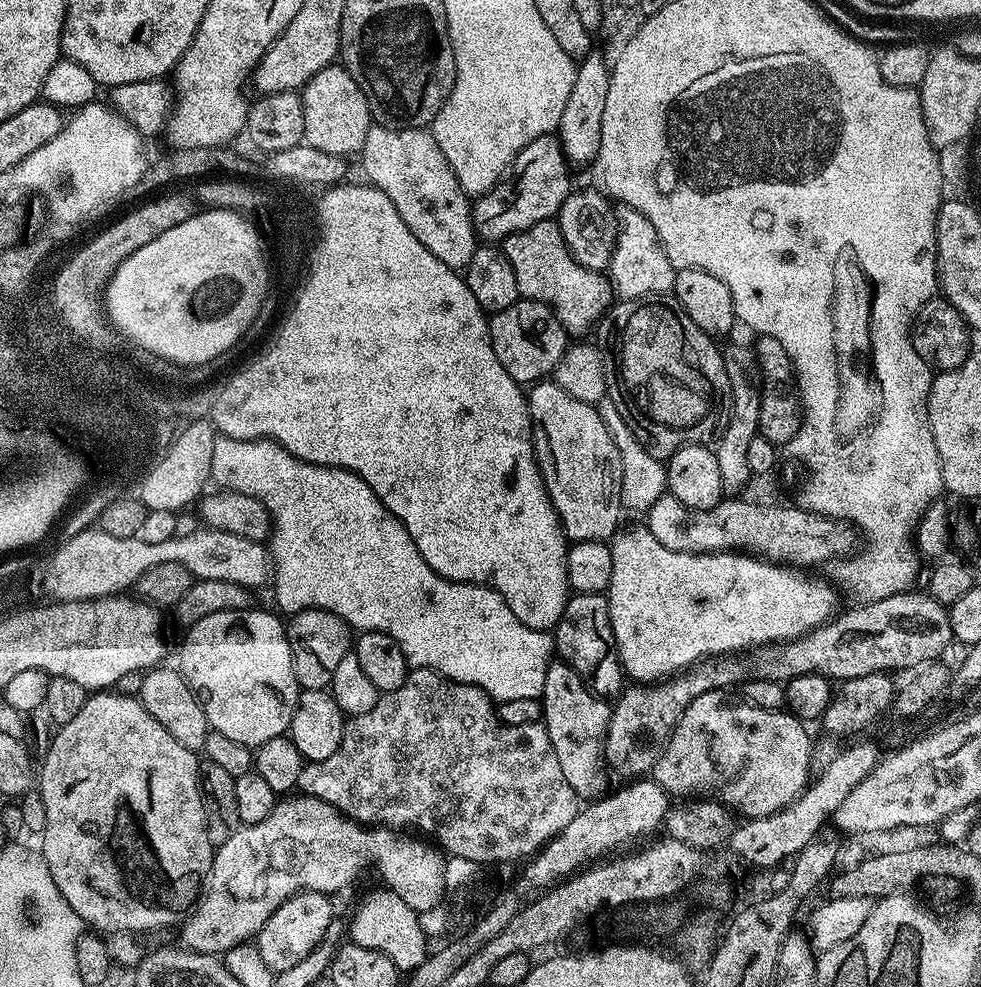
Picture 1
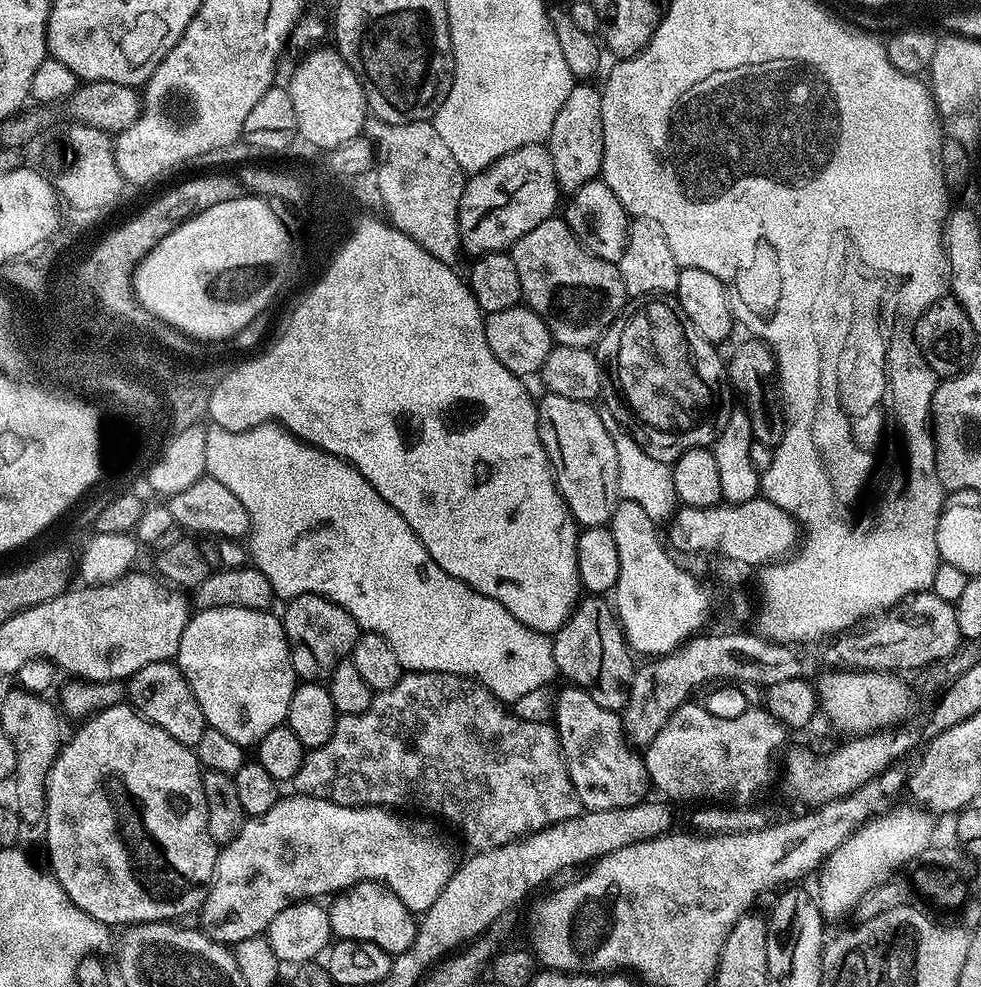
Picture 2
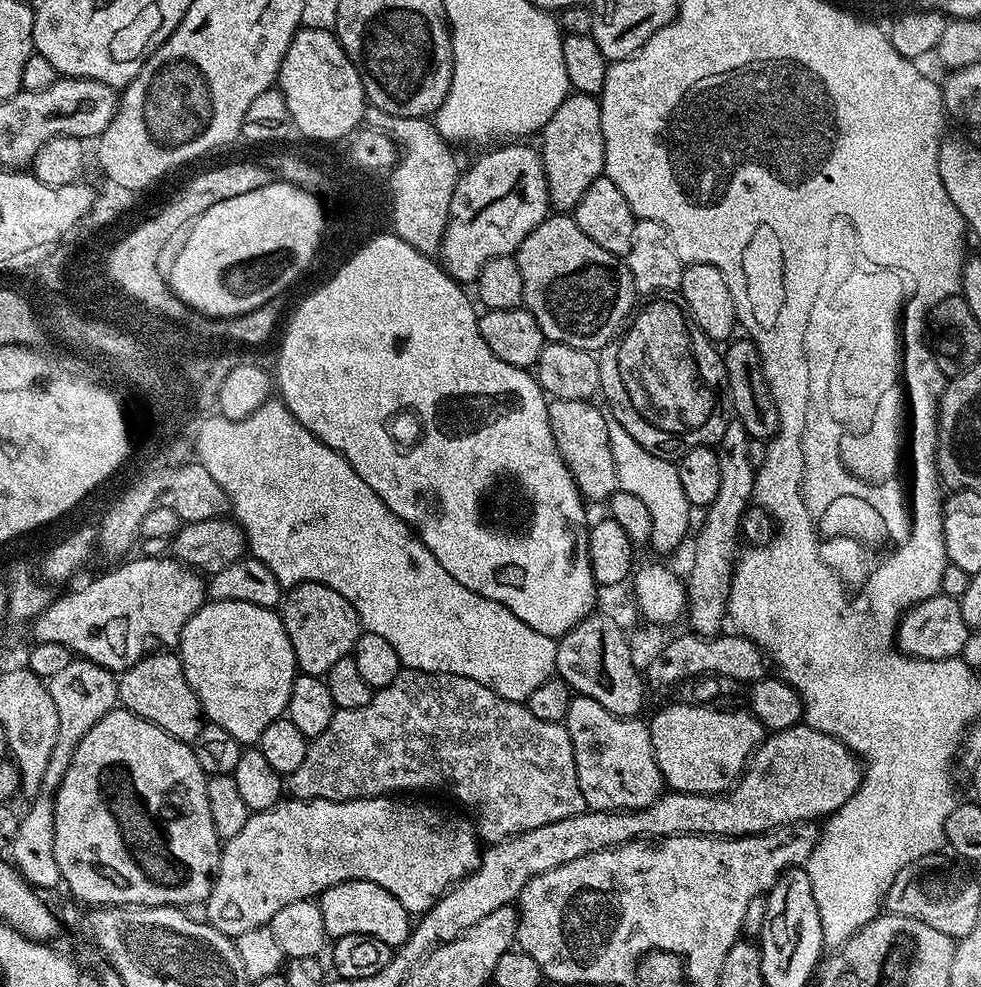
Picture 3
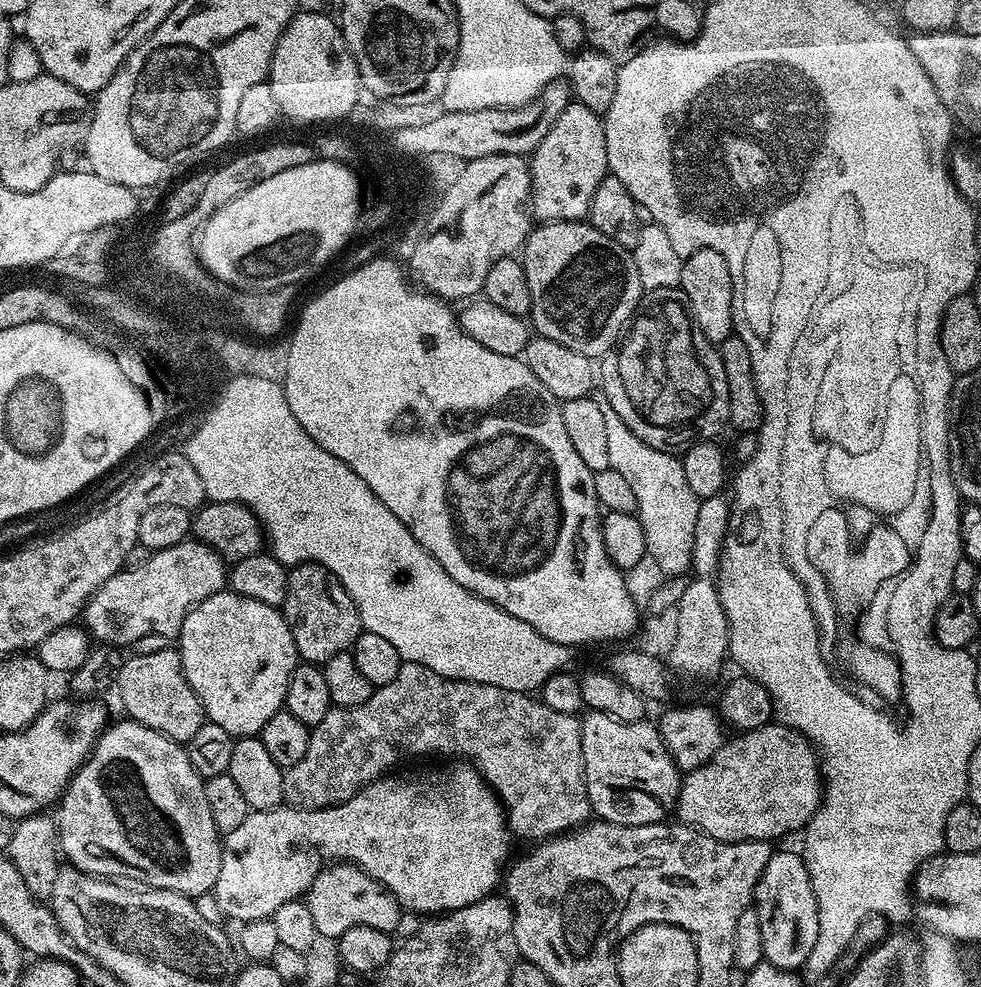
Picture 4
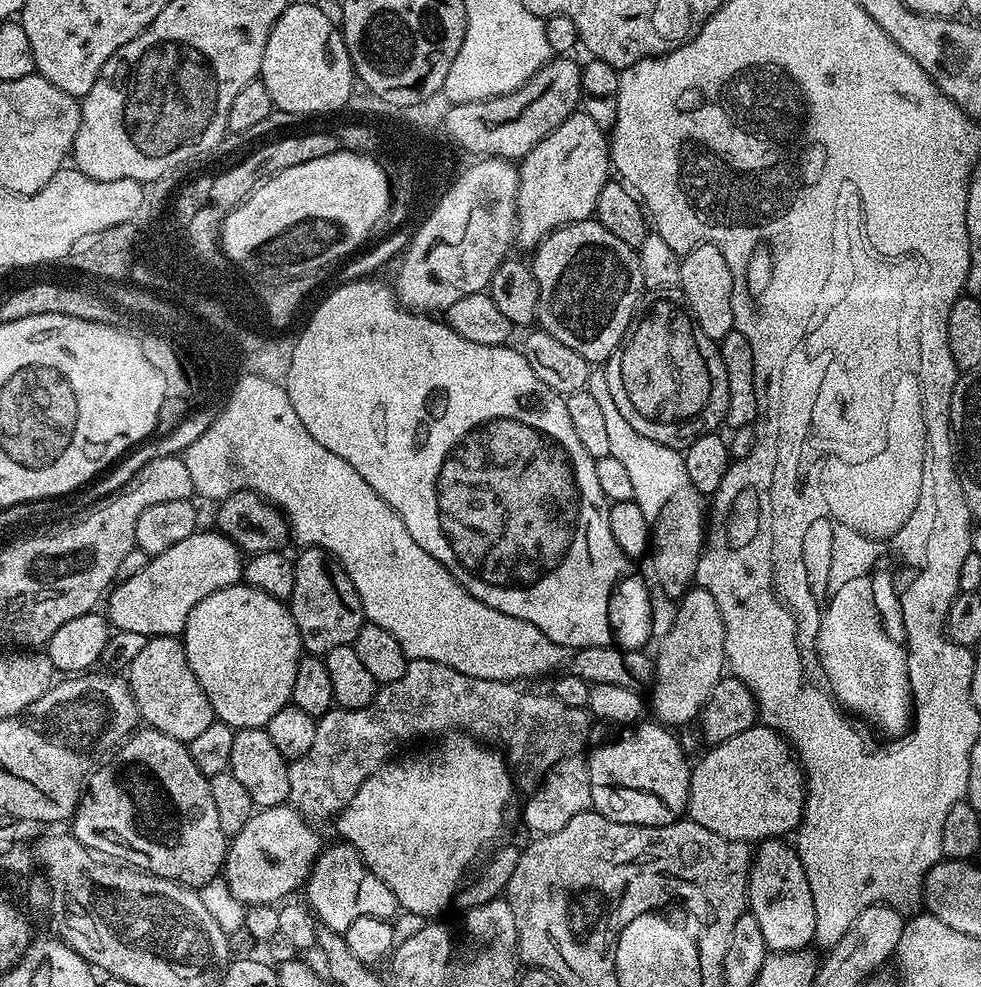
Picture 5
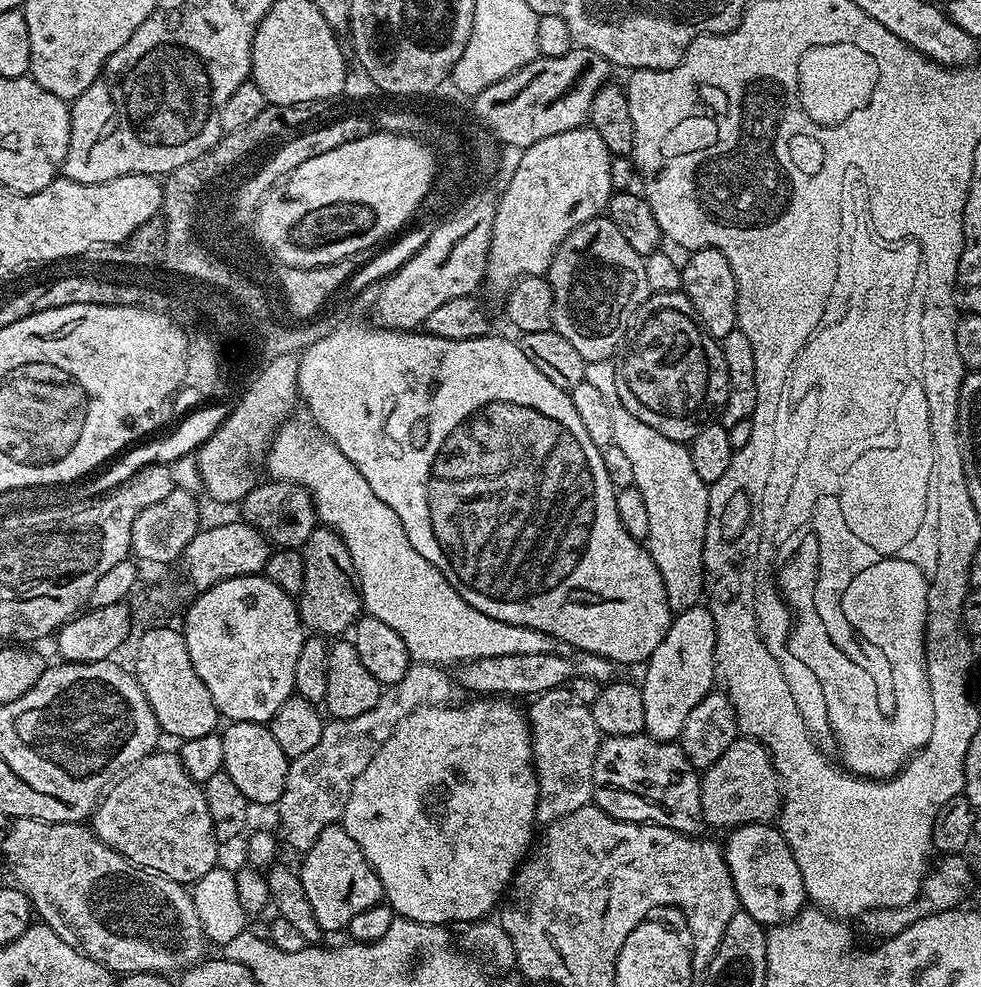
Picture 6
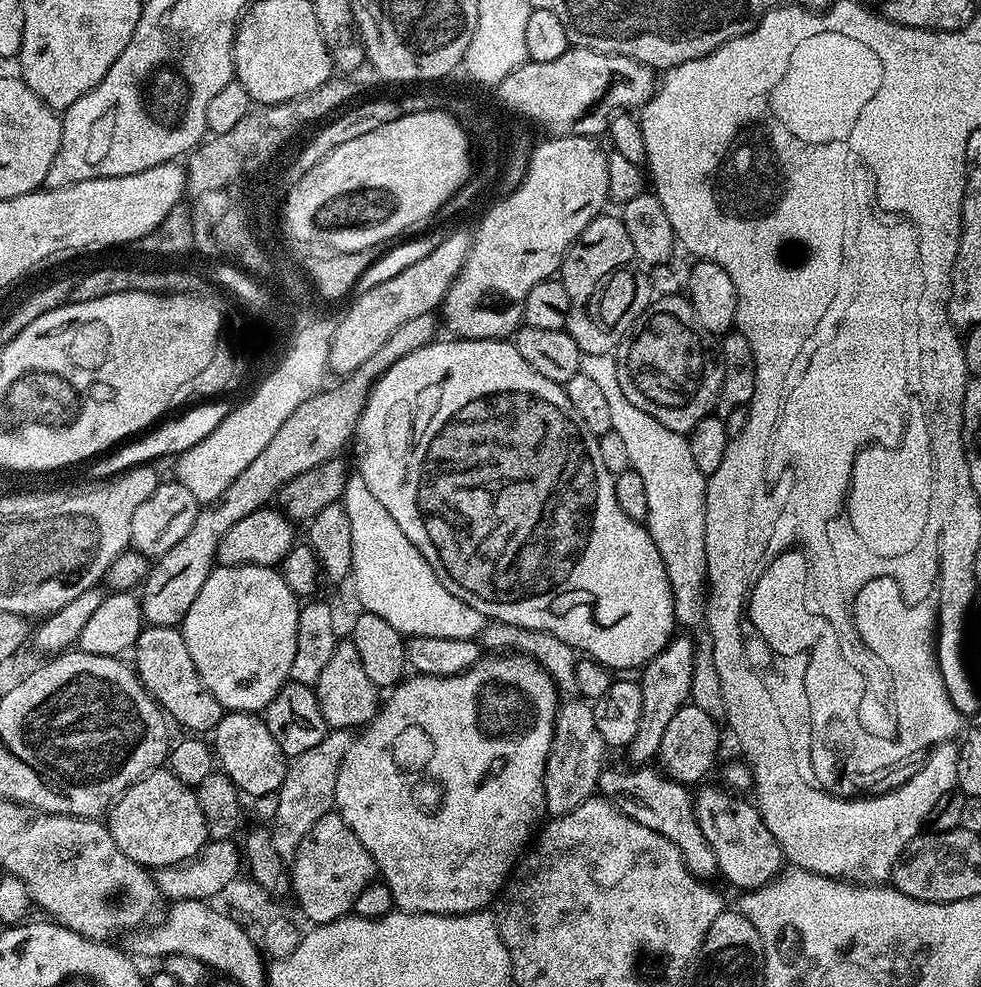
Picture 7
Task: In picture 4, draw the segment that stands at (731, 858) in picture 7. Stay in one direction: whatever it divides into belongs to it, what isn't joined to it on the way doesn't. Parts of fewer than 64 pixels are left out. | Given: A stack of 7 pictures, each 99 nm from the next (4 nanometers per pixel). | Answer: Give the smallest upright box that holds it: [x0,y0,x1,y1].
[754,851,818,970]

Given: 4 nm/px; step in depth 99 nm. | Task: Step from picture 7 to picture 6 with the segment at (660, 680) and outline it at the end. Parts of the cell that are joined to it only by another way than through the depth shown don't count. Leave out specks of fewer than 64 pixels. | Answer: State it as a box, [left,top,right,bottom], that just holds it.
[639,603,718,742]

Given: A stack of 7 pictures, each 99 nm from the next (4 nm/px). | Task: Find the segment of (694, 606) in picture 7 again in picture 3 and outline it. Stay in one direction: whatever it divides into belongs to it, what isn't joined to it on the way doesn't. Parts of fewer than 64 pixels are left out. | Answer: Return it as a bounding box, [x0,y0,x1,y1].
[604,411,694,552]

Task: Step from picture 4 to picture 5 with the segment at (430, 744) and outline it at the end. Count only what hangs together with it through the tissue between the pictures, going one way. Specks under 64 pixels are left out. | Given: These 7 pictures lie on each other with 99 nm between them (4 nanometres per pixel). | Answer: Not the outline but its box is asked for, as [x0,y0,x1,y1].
[288,660,592,836]

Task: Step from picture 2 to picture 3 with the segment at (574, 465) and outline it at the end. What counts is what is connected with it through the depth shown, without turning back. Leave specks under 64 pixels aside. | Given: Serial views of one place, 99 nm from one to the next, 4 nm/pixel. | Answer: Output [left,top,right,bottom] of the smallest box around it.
[549,399,617,501]

